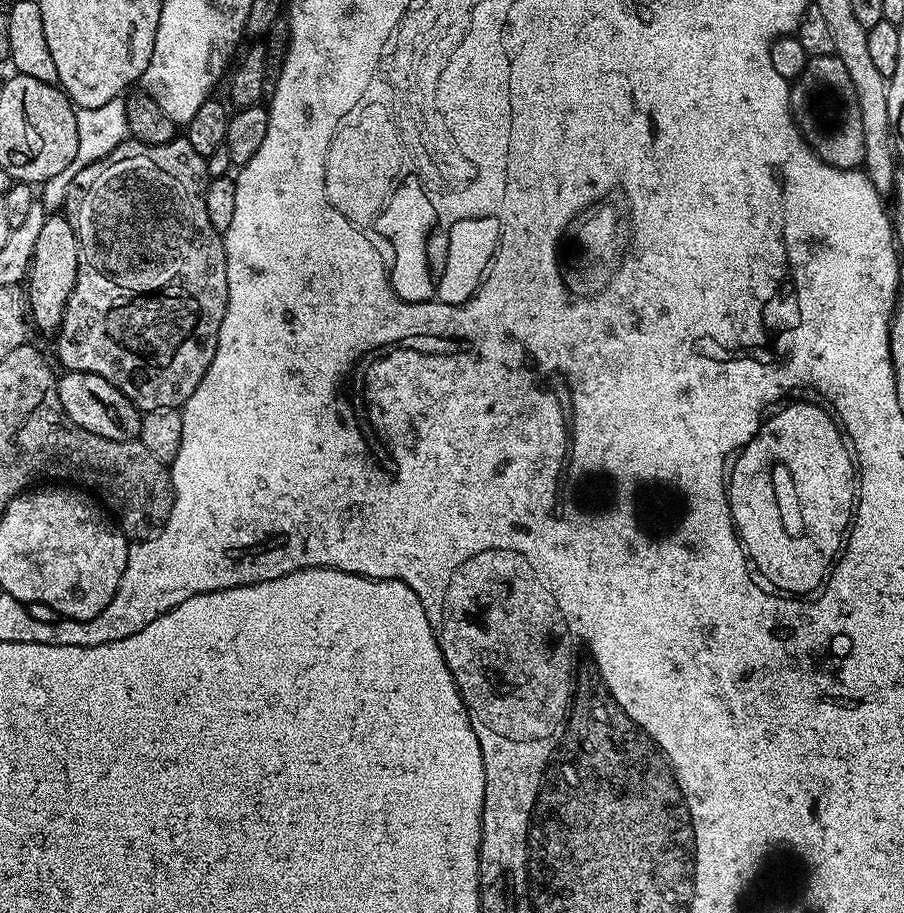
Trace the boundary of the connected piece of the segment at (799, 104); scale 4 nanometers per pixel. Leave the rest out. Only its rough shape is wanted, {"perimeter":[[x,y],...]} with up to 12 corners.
{"perimeter":[[814,56],[788,107],[822,162],[859,169],[862,112],[850,70]]}

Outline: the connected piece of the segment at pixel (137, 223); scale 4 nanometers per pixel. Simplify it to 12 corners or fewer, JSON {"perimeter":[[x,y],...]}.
{"perimeter":[[187,138],[86,166],[54,339],[180,408],[228,309]]}

